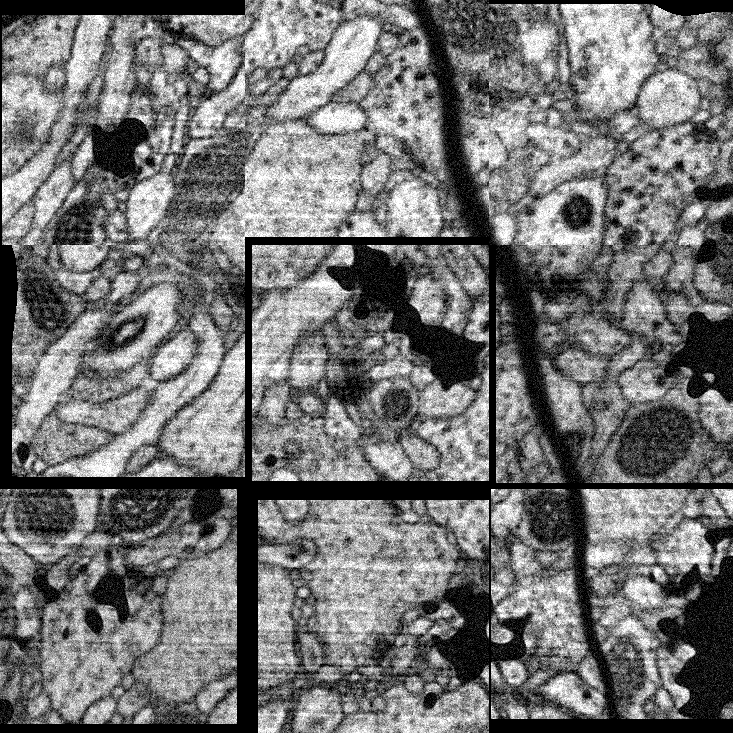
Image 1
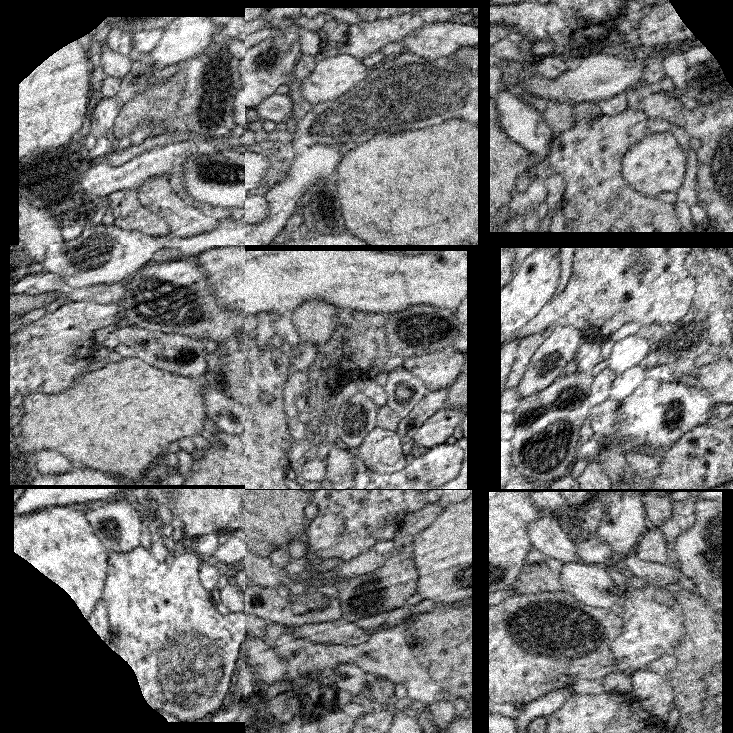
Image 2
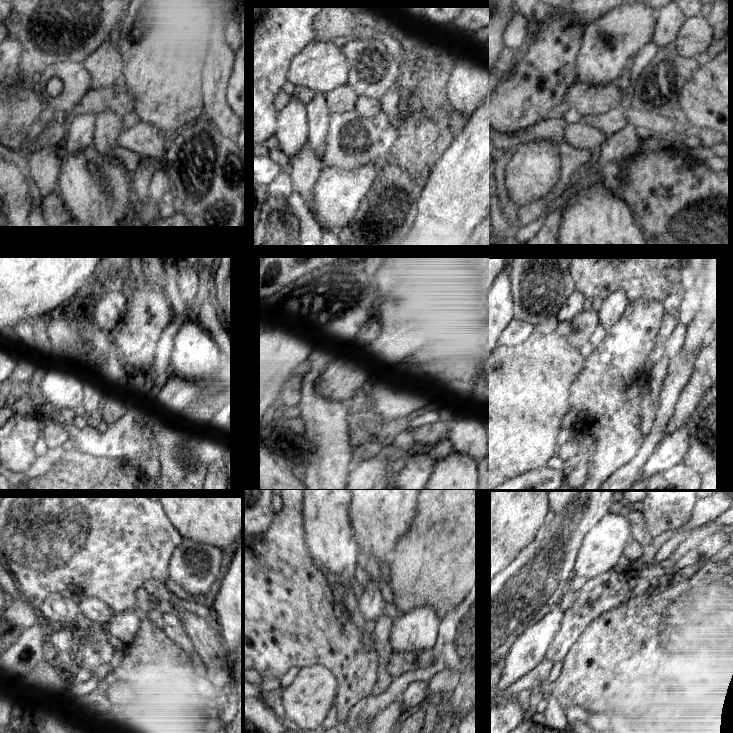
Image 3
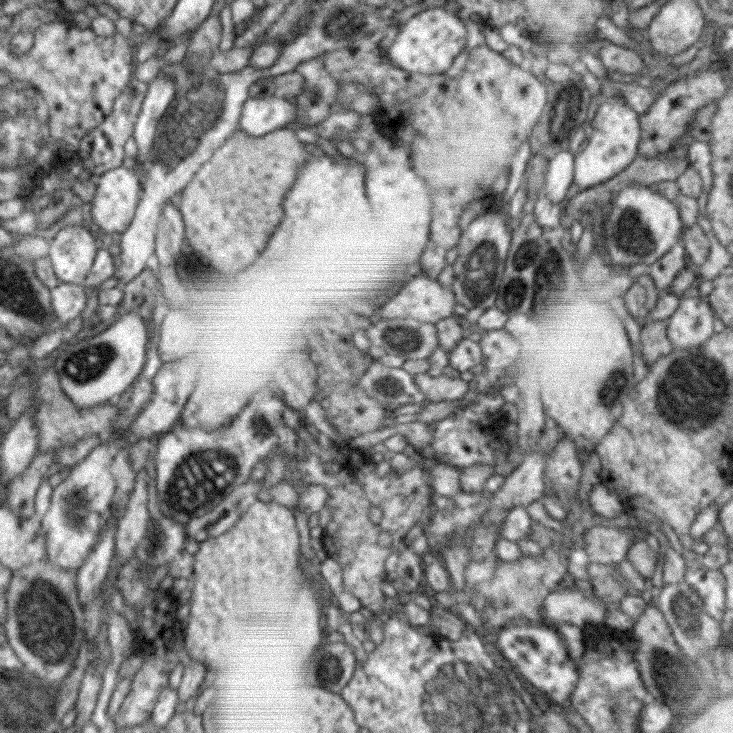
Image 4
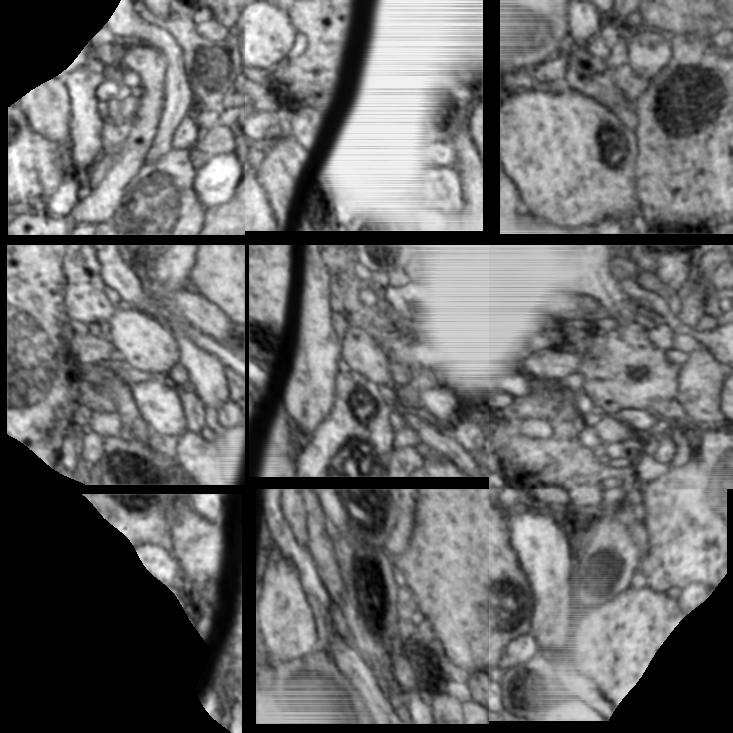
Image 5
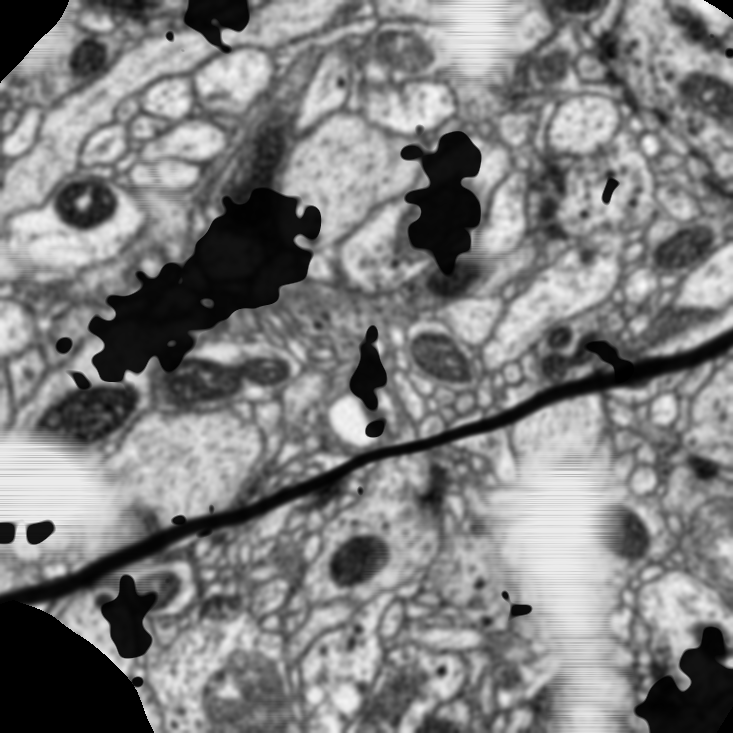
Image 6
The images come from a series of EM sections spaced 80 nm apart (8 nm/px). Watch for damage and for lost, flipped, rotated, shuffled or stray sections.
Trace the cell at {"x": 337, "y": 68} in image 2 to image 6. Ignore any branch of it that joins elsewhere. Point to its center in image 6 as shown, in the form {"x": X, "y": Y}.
{"x": 229, "y": 83}

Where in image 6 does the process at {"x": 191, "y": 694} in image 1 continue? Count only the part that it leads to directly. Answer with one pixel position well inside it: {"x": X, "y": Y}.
{"x": 143, "y": 507}

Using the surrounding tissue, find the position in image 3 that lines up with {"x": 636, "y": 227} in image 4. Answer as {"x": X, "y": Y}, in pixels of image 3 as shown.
{"x": 104, "y": 197}

